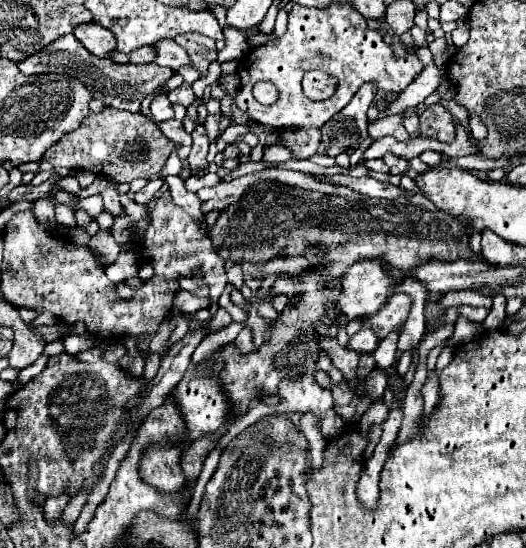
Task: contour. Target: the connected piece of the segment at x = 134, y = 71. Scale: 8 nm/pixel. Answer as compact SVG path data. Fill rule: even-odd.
M72 34L60 36L60 40L48 44L48 48L42 48L40 52L28 56L28 60L20 60L18 68L20 68L20 72L24 72L24 76L42 74L42 72L76 76L92 90L94 98L100 98L106 106L112 106L116 110L128 110L132 114L140 112L142 100L146 96L150 96L158 86L162 86L172 76L172 70L162 68L158 64L116 64L108 58L92 56L92 52L88 52Z

